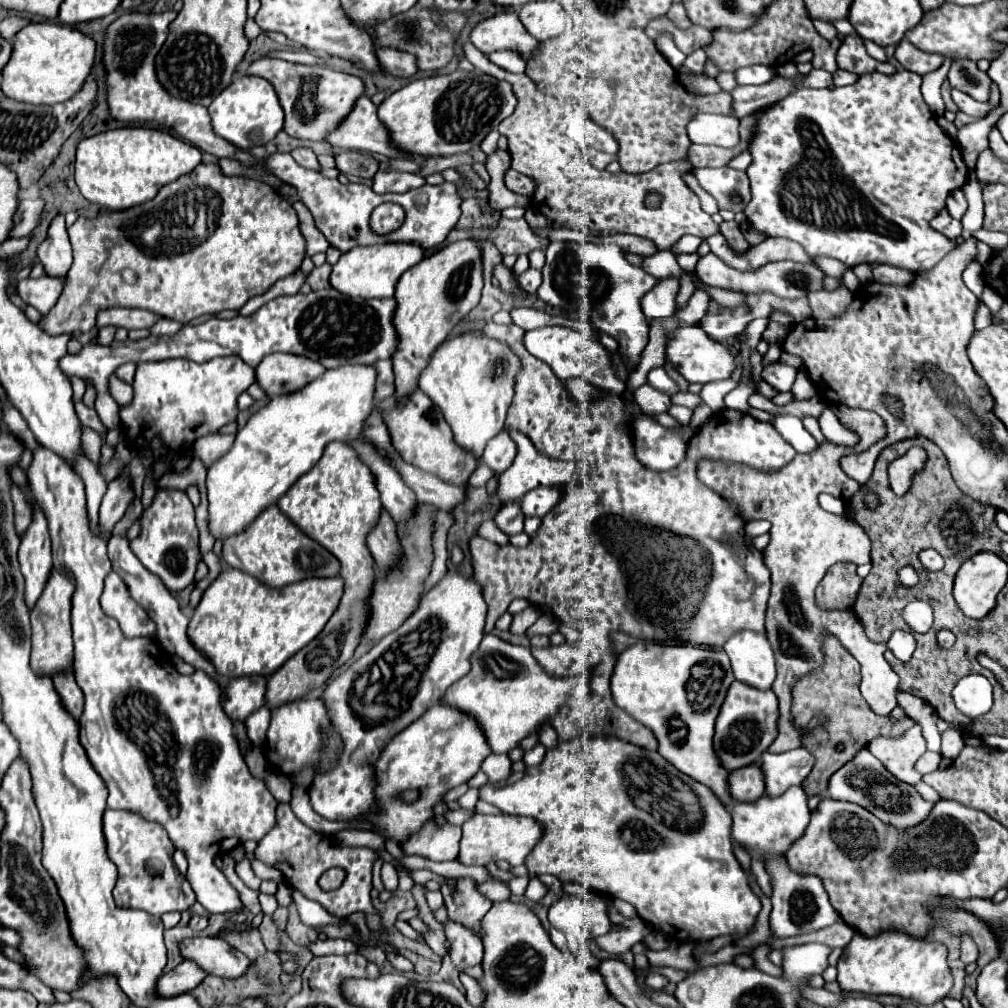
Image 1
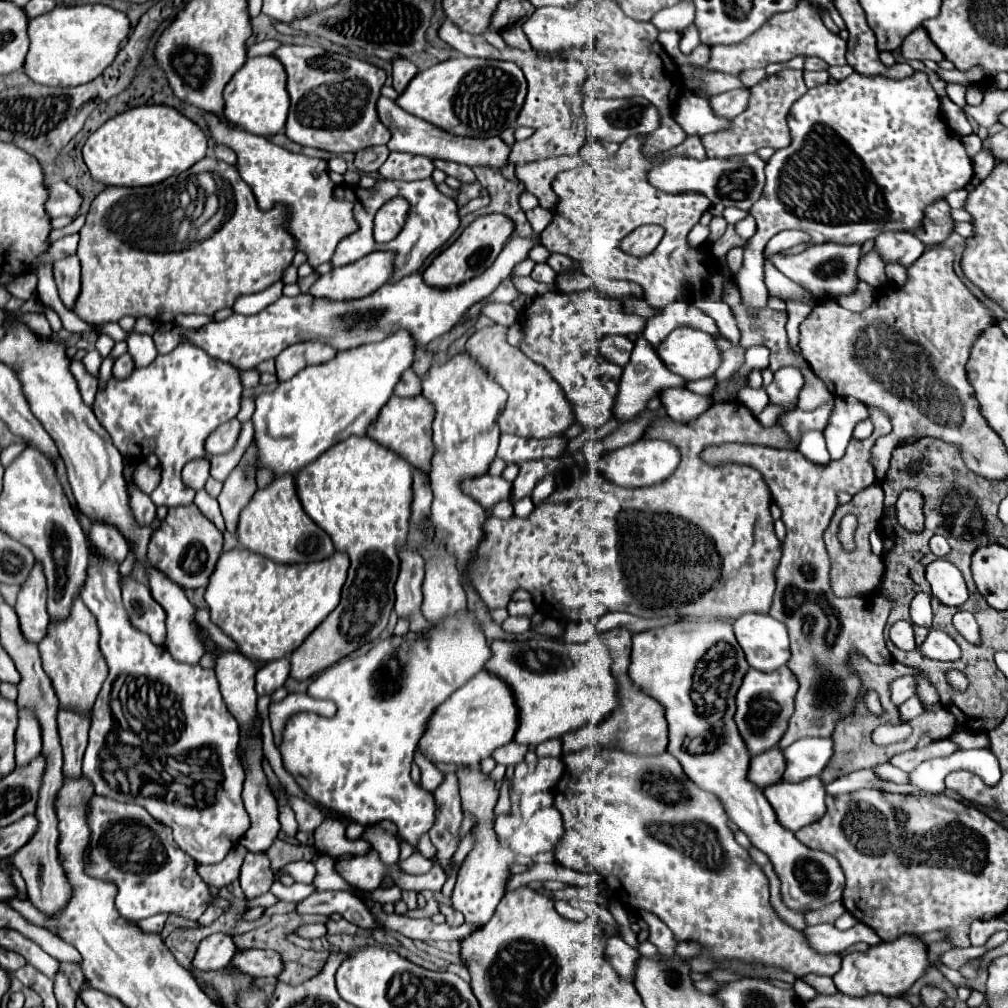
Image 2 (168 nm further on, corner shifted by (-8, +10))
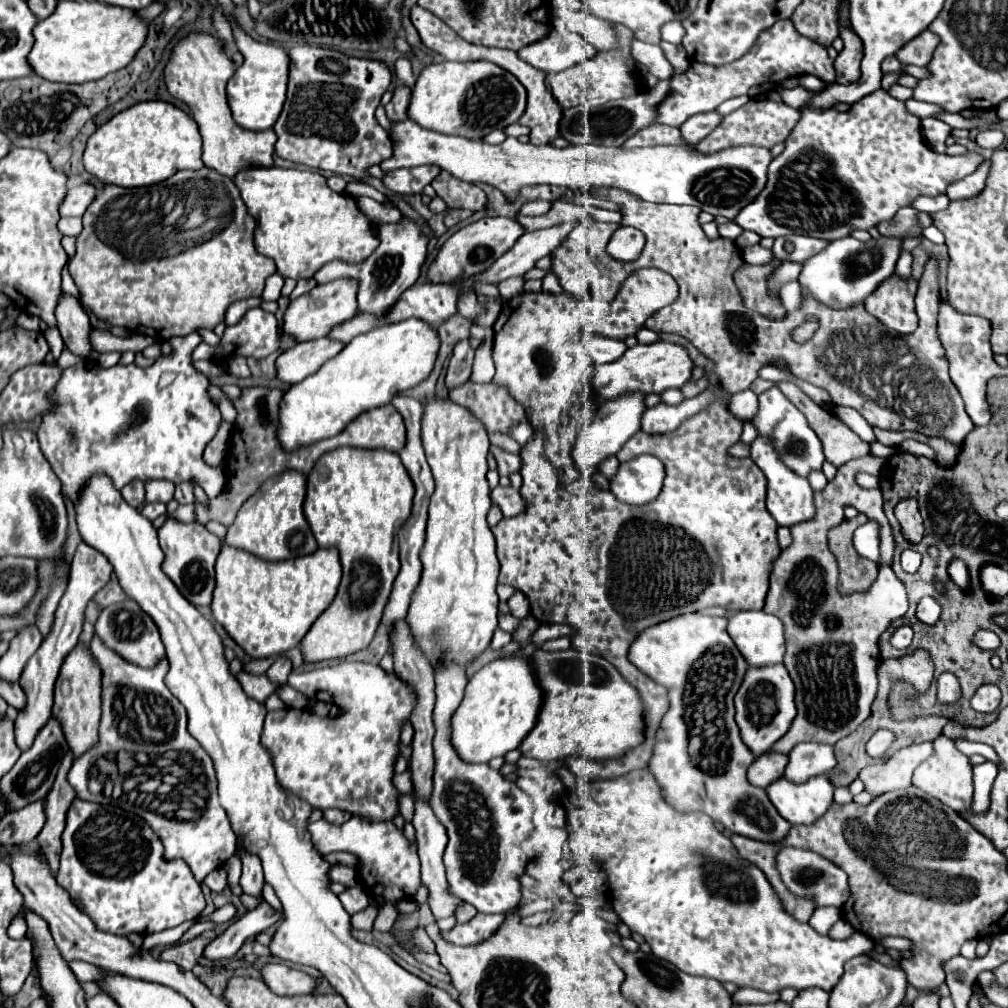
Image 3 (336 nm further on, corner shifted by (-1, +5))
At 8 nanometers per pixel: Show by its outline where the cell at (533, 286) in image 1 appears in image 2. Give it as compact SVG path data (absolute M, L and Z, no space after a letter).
M537 263L537 265L533 267L531 277L533 277L535 281L541 281L541 283L551 283L551 281L557 277L557 273L555 273L547 263Z

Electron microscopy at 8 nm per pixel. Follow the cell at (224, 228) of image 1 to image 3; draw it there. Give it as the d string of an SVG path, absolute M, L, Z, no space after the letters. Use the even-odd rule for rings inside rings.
M200 168L200 170L180 170L176 172L172 178L160 182L160 184L154 184L154 186L144 186L144 188L122 188L122 186L114 186L114 184L108 184L104 186L102 192L98 192L98 196L94 198L94 202L88 206L86 214L84 214L84 230L82 234L76 238L76 254L74 258L68 262L68 272L72 276L72 280L76 282L76 286L80 288L80 294L82 294L82 302L102 320L106 322L130 322L130 324L114 324L114 326L124 326L126 330L134 332L134 334L144 334L144 336L152 336L156 342L166 342L170 340L172 336L186 336L198 328L214 328L216 324L220 324L224 320L224 312L226 308L236 302L236 300L244 300L244 298L250 298L250 296L260 296L262 290L264 290L264 282L268 276L272 276L276 272L276 264L270 260L270 258L264 258L260 254L256 254L256 248L254 248L254 218L248 214L248 208L246 204L242 202L240 198L240 192L236 188L236 184L230 180L230 178L224 178L220 176L218 172L214 172L212 168ZM202 200L204 204L212 204L212 208L216 206L216 214L212 214L212 218L206 216L206 222L198 228L188 228L188 226L178 226L176 228L176 206L178 202L196 202L194 206L202 206Z

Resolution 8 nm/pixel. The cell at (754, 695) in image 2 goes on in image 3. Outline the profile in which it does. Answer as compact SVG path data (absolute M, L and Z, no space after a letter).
M772 664L772 666L748 668L744 682L734 698L734 704L736 704L736 722L740 726L744 744L752 750L754 756L768 752L772 748L772 744L788 732L788 728L796 716L794 682L792 682L786 666Z

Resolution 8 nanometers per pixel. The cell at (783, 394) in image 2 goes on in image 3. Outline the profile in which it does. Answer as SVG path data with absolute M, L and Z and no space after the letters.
M770 388L758 396L758 414L752 418L752 426L758 430L758 436L768 438L774 444L780 460L798 476L806 478L812 470L822 470L826 456L818 436L808 428L808 422L800 410L796 410L796 406L792 406L792 402L788 402L778 388Z

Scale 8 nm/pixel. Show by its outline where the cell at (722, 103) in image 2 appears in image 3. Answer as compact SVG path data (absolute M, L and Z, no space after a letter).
M706 112L706 114L696 114L692 118L688 118L682 126L682 138L684 142L688 142L690 146L696 146L702 138L706 138L718 124L720 124L720 116L716 112Z

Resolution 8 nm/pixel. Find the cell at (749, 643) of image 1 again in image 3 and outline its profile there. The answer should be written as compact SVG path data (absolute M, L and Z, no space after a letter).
M736 612L728 620L728 634L750 666L778 664L784 658L784 626L772 614Z

